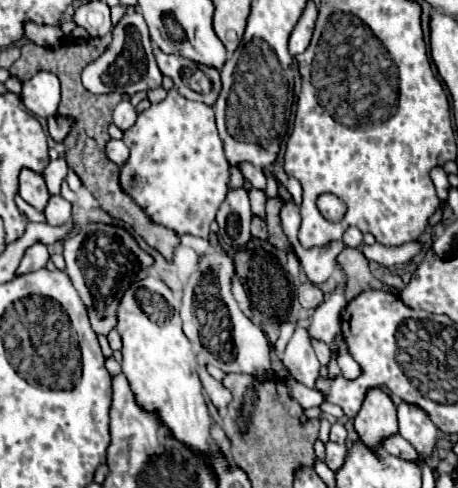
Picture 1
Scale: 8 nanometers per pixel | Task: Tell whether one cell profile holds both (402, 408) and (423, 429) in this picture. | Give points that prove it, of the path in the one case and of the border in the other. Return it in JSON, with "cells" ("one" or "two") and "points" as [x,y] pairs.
{"cells":"one","points":[[416,439],[423,430]]}

